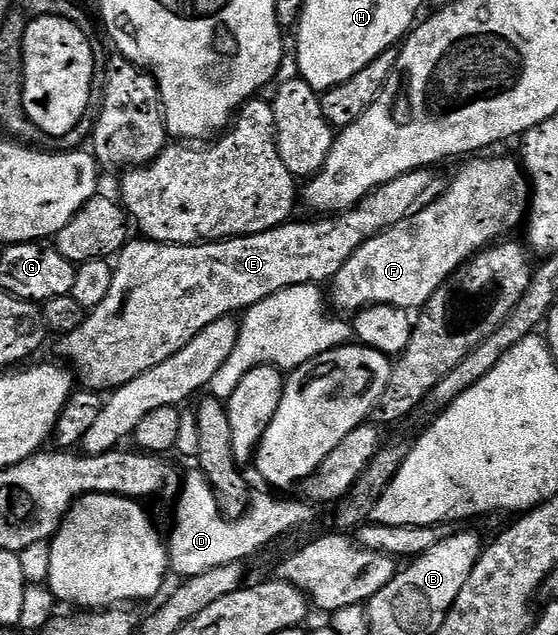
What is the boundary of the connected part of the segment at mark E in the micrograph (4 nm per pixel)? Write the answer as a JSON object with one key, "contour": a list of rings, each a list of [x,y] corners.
{"contour":[[[424,168],[400,175],[395,181],[373,191],[357,207],[341,212],[333,218],[336,219],[333,222],[328,217],[318,223],[289,221],[266,233],[239,235],[237,239],[221,239],[214,243],[195,245],[154,243],[143,237],[133,238],[115,256],[112,285],[106,301],[91,308],[84,324],[59,340],[59,358],[69,359],[64,361],[70,364],[71,370],[78,376],[79,382],[80,379],[84,382],[81,384],[87,390],[111,393],[117,387],[134,381],[134,377],[154,369],[154,365],[162,365],[162,361],[174,357],[174,353],[181,351],[195,335],[202,333],[206,325],[214,325],[214,321],[235,316],[235,311],[243,312],[288,287],[300,284],[319,286],[331,282],[342,265],[366,241],[396,227],[406,216],[420,212],[444,195],[447,191],[447,178],[437,177],[436,173],[431,168]]]}

